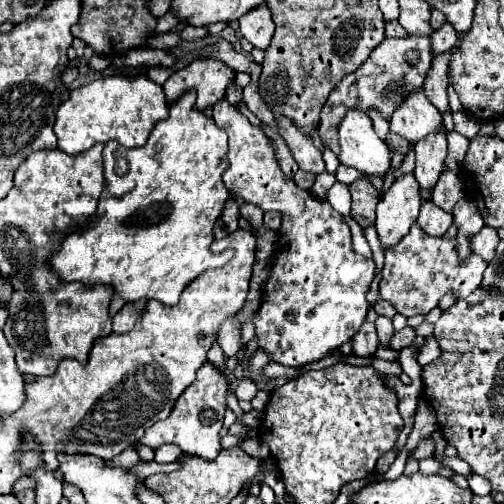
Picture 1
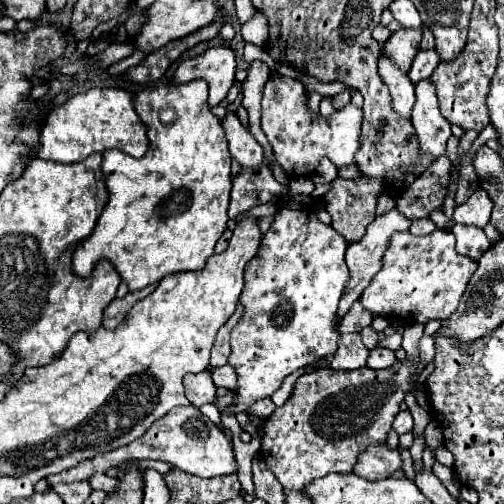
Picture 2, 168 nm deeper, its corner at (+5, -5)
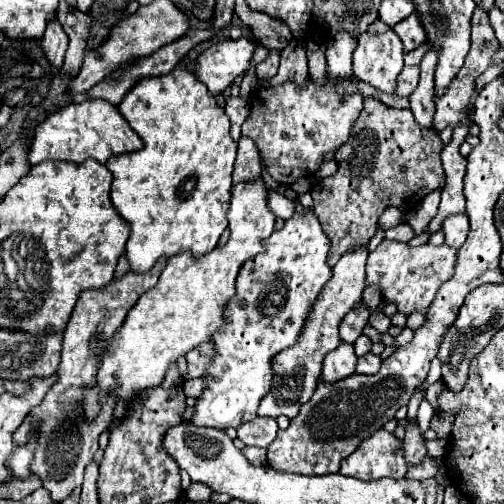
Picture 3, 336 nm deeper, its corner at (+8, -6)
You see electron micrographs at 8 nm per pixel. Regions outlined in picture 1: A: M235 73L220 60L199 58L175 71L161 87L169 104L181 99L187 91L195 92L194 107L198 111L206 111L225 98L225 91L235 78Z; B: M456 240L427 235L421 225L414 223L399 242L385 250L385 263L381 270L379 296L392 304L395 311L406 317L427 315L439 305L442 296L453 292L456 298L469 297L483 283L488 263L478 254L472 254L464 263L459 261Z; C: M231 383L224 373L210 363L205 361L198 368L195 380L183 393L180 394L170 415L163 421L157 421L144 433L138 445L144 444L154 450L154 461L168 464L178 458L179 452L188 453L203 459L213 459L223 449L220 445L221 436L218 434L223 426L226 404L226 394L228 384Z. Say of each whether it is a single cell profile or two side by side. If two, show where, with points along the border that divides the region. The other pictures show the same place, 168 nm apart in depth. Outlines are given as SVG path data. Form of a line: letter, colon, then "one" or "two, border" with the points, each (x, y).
A: one
B: one
C: two, border (154, 451), (161, 444), (167, 442), (175, 444), (180, 451)

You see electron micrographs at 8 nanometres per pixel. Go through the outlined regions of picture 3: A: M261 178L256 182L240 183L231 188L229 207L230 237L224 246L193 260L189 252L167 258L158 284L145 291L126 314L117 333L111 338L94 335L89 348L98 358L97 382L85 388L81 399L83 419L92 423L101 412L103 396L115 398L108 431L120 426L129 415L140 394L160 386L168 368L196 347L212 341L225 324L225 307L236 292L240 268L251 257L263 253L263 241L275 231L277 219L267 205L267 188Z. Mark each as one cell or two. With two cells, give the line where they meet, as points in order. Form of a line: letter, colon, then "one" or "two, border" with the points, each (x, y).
A: one

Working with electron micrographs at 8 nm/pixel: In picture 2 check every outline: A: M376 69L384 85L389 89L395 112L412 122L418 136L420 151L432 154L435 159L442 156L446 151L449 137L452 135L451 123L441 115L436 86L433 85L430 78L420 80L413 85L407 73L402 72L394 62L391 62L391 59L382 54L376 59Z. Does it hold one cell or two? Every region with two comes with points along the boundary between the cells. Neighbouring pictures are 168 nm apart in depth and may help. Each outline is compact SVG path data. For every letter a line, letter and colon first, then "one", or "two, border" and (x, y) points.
A: two, border (415, 85), (415, 100), (411, 107), (410, 118)

